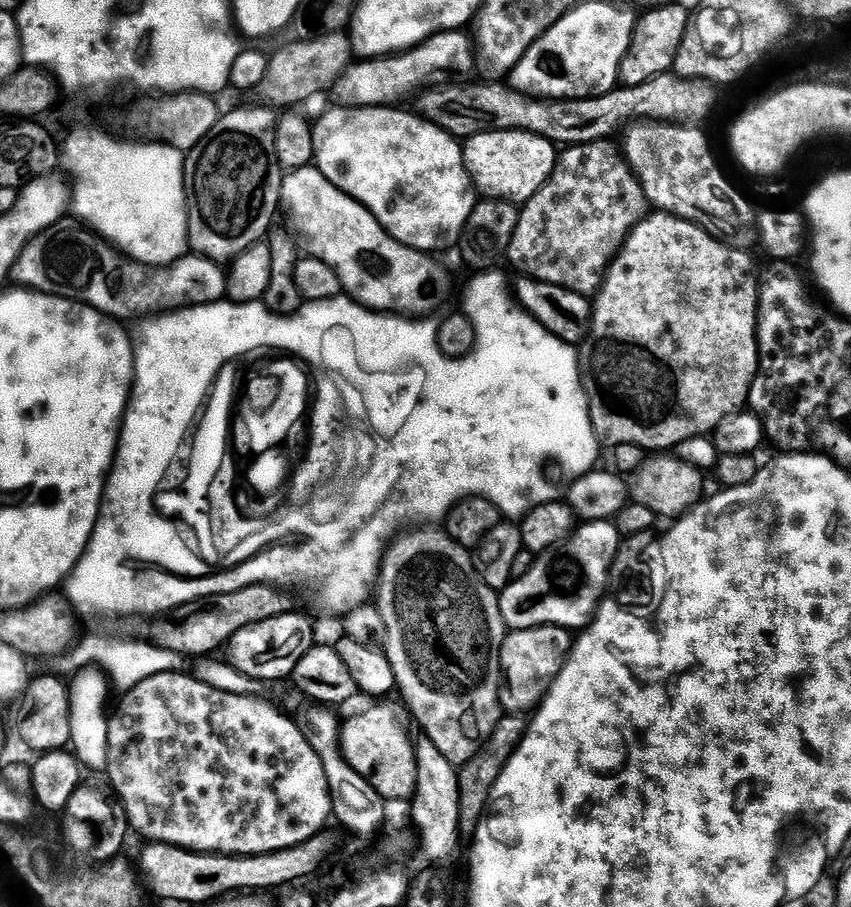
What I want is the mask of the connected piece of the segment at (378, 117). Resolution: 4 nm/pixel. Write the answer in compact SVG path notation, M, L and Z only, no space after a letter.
M400 106L329 107L310 128L312 148L316 151L314 164L330 183L338 186L338 190L370 210L370 214L374 214L374 218L378 218L381 226L398 242L419 252L440 254L459 245L477 204L478 192L464 165L461 141L415 111L403 112L402 109Z

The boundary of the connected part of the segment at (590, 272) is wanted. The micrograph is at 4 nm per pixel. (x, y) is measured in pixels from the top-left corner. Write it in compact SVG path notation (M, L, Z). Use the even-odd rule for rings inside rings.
M612 142L574 144L559 153L549 180L519 209L517 229L506 251L506 260L520 271L518 273L577 292L579 296L592 298L599 292L613 258L650 208L640 179L632 171L621 149L617 145L616 148ZM560 267L564 267L564 276L556 276Z

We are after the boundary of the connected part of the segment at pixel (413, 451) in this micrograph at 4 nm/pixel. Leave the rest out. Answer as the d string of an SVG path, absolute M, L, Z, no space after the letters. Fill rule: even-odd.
M498 270L477 271L472 278L464 292L462 312L474 326L476 347L469 355L456 358L452 368L444 368L444 396L432 392L432 388L420 388L428 380L416 380L416 368L376 368L376 372L352 368L356 376L348 376L348 380L384 376L384 388L360 388L360 392L364 392L368 408L372 408L372 424L376 428L384 424L384 432L392 436L392 440L364 440L364 448L376 448L376 460L370 461L370 470L378 475L376 480L368 480L372 488L364 488L359 494L364 499L364 516L352 520L352 512L348 512L348 520L340 524L340 532L352 528L347 531L344 546L348 554L359 553L361 557L383 561L385 541L371 540L368 535L371 532L376 536L388 535L392 524L398 523L402 516L400 503L404 511L422 514L428 519L425 521L436 522L439 516L447 517L448 511L465 496L485 496L494 502L498 513L508 518L523 518L532 508L557 499L556 488L548 481L544 469L547 464L557 464L561 474L569 478L584 476L597 467L602 445L590 422L577 349L544 329L524 308L517 306Z

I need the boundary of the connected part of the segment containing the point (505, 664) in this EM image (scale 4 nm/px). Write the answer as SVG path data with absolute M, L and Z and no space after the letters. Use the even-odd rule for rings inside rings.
M558 626L513 628L507 634L509 636L498 644L500 707L508 714L528 714L543 701L555 682L564 661L572 653L574 636L569 629Z

